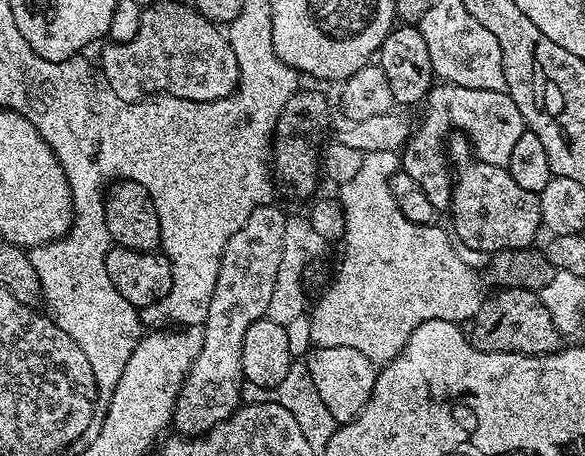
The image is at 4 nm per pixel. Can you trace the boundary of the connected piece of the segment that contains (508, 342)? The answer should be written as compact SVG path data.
M499 289L492 297L491 294L484 296L481 307L469 322L469 336L471 345L486 353L524 353L534 357L540 353L556 353L561 347L561 334L553 323L553 315L549 315L545 303L534 289Z

